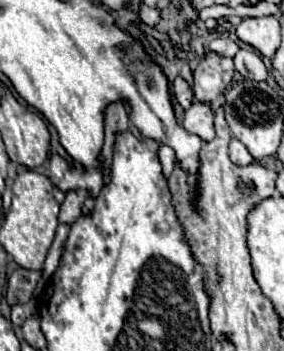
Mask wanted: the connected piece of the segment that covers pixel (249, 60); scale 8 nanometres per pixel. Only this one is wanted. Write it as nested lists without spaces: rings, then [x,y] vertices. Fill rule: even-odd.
[[[238,50],[234,56],[234,68],[246,78],[246,80],[266,80],[268,72],[264,62],[254,50]]]

